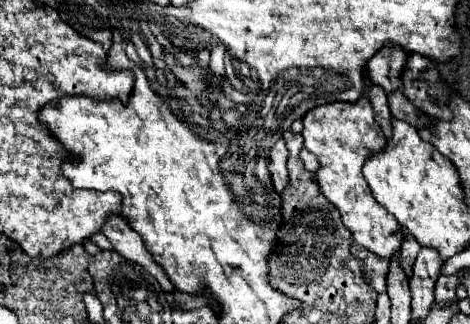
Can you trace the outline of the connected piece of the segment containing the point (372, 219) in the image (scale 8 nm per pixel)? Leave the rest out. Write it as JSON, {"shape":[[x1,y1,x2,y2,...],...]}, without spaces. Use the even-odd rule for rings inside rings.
{"shape":[[362,96,358,102,332,102,316,106,302,120,304,148,310,150,320,162,316,180,322,194,340,210,342,222,352,232,356,244,378,254,380,258,392,258,404,240,402,226,392,218,392,214,374,202,374,196,366,186,366,178,362,176,362,166,370,154,378,154,386,148,386,138,374,120,370,100]]}

